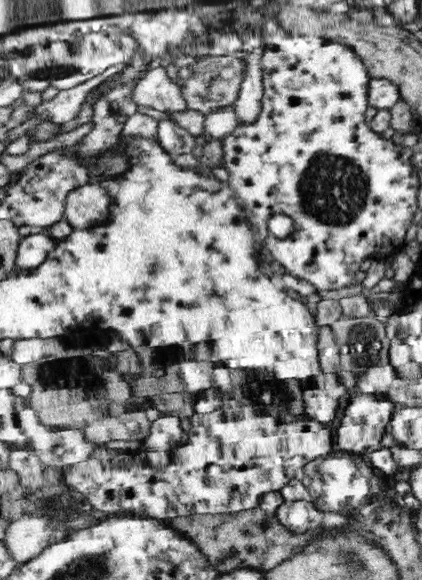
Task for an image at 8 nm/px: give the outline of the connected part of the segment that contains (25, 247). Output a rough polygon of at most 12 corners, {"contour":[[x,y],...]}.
{"contour":[[46,233],[20,241],[16,269],[38,267],[57,241]]}

